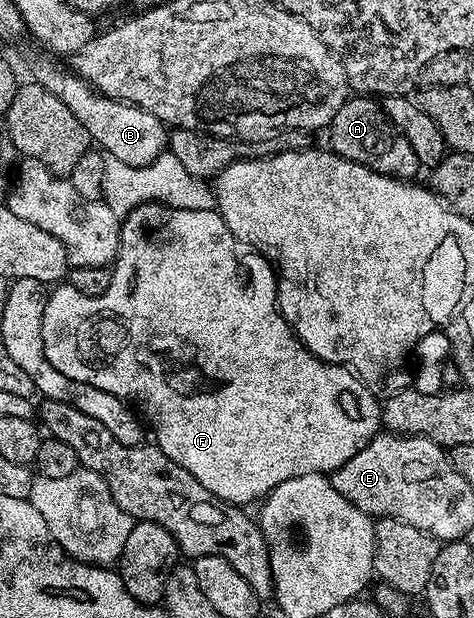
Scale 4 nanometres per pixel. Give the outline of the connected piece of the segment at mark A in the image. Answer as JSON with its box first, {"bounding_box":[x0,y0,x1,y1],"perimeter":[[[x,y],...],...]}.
{"bounding_box":[327,93,422,181],"perimeter":[[[360,93],[345,100],[345,103],[335,113],[327,128],[329,134],[328,146],[334,155],[347,161],[355,161],[367,169],[392,179],[413,181],[418,178],[417,171],[422,170],[415,149],[411,149],[411,141],[387,117],[384,106],[376,98]]]}

